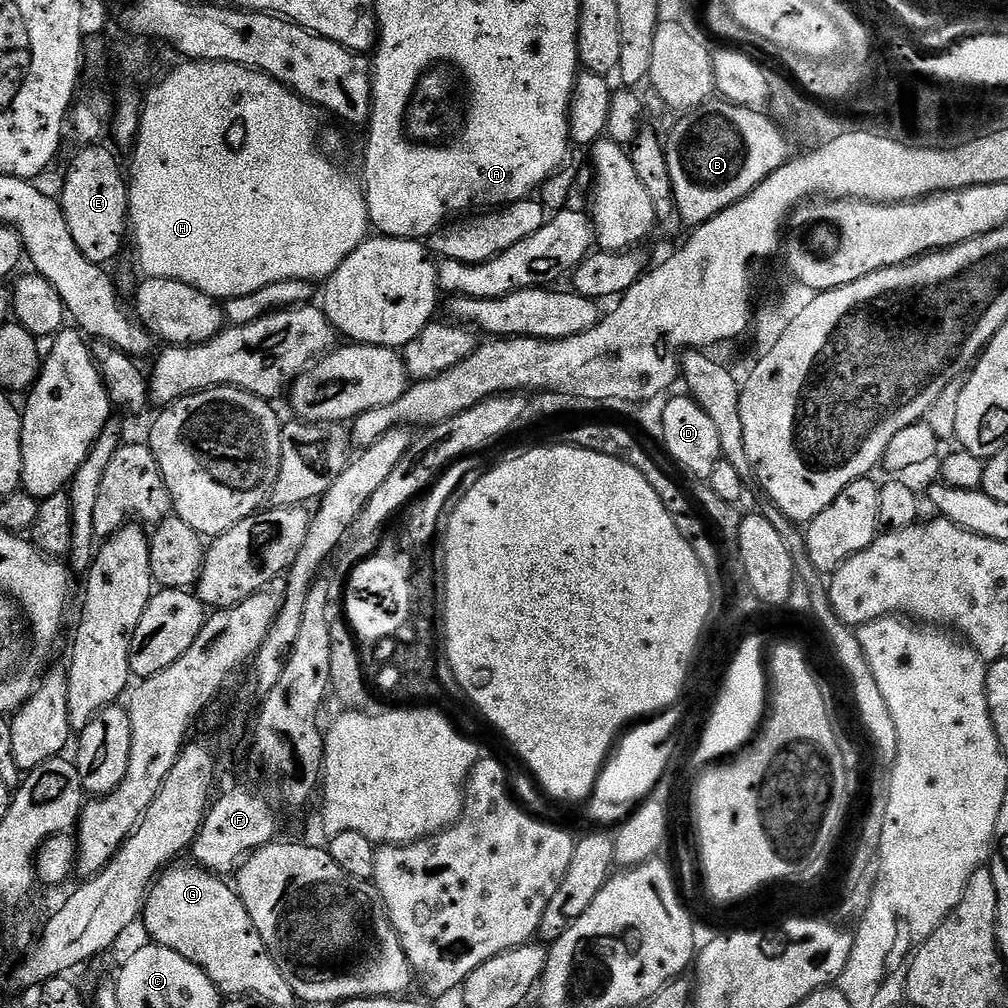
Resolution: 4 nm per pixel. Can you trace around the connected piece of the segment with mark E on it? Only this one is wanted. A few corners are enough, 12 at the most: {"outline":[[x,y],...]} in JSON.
{"outline":[[86,146],[58,199],[82,254],[124,248],[128,186],[104,146]]}

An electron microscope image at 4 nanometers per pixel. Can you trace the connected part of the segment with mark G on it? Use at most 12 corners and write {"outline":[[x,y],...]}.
{"outline":[[195,862],[144,898],[149,937],[225,997],[294,1000],[235,887]]}

